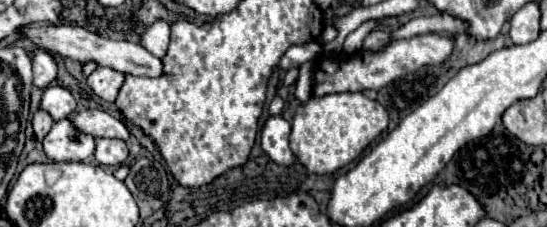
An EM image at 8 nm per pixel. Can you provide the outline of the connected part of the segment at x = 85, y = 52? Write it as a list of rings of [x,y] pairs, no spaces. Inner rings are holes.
[[[34,21],[18,31],[18,37],[28,37],[36,47],[56,53],[74,61],[96,61],[98,65],[112,67],[120,73],[132,73],[132,75],[144,75],[144,77],[158,77],[162,75],[162,63],[158,57],[148,53],[142,45],[130,43],[130,41],[112,41],[106,37],[100,37],[98,33],[92,33],[80,25],[68,25],[68,23],[50,23],[50,21]]]

